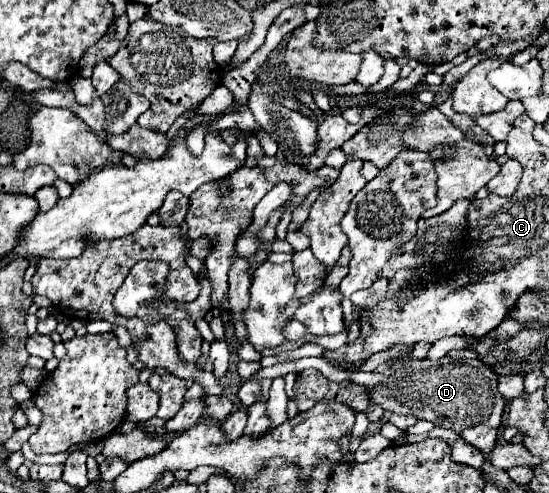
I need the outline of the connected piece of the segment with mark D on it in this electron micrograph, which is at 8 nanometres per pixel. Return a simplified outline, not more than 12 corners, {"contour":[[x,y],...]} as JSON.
{"contour":[[419,360],[371,390],[383,410],[483,454],[505,400],[479,360]]}

